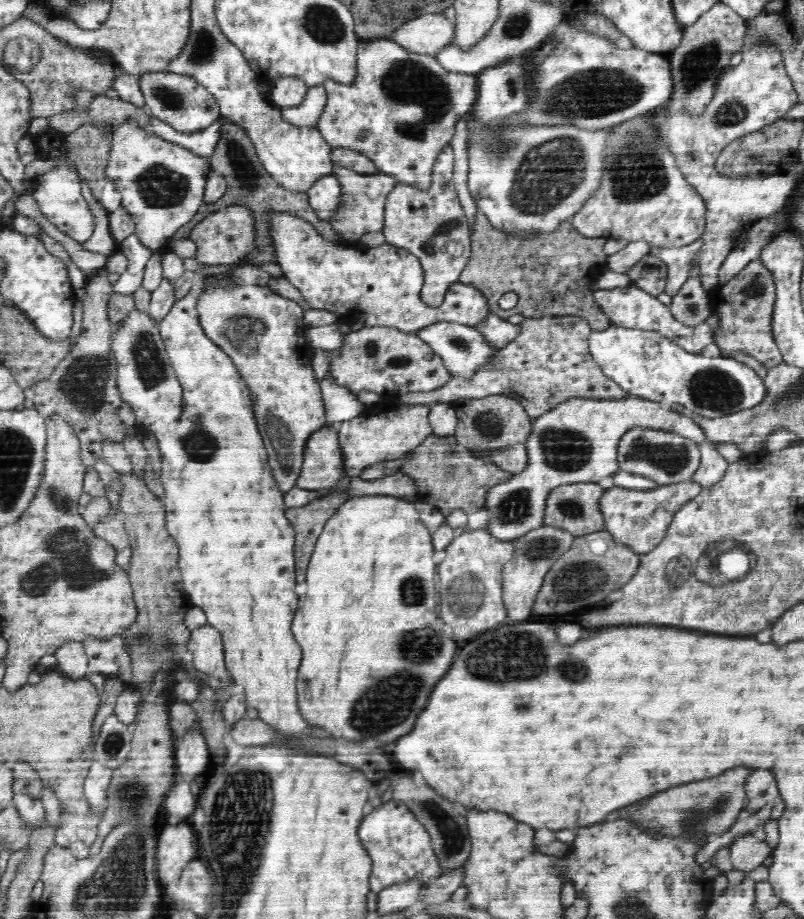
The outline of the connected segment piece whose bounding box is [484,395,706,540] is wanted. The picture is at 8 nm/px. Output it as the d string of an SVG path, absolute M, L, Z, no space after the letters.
M639 397L610 399L570 398L558 403L544 416L533 420L534 426L525 447L527 468L506 482L492 486L486 494L484 509L489 512L488 528L492 536L517 539L544 526L547 496L552 489L572 483L596 482L608 485L619 470L617 452L627 430L634 428L665 430L698 444L706 439L704 431L685 413L666 409L660 403Z

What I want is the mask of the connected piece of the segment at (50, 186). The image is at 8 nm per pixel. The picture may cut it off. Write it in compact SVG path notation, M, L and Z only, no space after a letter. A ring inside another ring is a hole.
M66 166L56 168L40 178L33 180L32 197L40 207L40 212L52 222L58 231L63 232L76 240L86 242L96 226L96 218L92 217L92 211L88 209L88 202L82 197L80 179L74 170L68 170Z

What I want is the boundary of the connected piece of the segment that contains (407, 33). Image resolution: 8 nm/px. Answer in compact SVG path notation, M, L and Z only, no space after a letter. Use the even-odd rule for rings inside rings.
M444 13L425 14L400 23L389 36L393 42L409 52L437 57L446 46L455 41L454 24L455 21L448 19Z

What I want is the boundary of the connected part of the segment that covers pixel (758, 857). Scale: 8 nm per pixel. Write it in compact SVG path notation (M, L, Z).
M752 834L741 836L730 845L732 868L749 877L752 870L763 865L764 860L771 856L772 851L773 848L765 840L759 841Z

